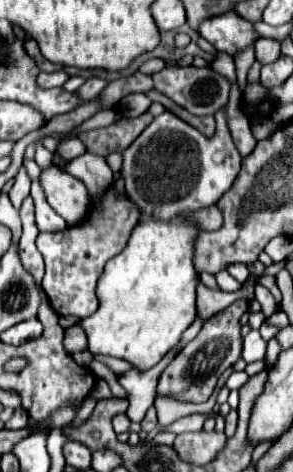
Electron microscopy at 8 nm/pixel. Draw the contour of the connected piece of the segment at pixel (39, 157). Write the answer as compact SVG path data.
M39 139L35 143L35 161L41 165L41 169L45 169L47 165L51 165L51 159L53 159L53 153L49 153L45 147L43 147L43 141Z

